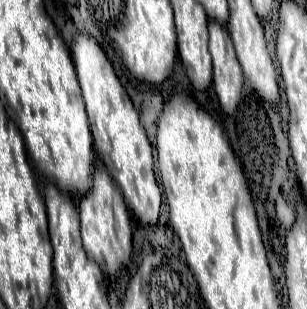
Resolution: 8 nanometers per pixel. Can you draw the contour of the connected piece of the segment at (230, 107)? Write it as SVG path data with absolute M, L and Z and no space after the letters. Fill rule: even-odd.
M216 21L208 23L210 29L210 55L212 55L212 73L214 73L214 91L220 101L220 109L226 115L232 115L238 107L244 75L240 63L236 61L236 53L232 49L232 39L228 37L226 27L216 25Z

